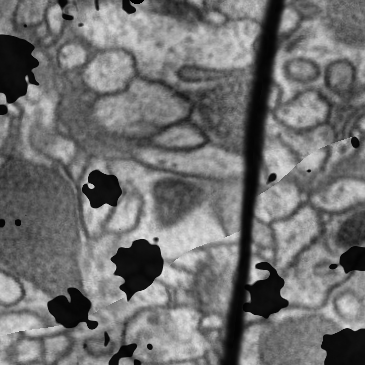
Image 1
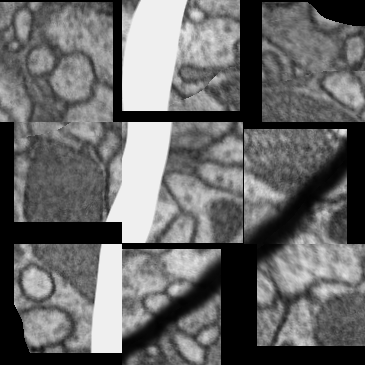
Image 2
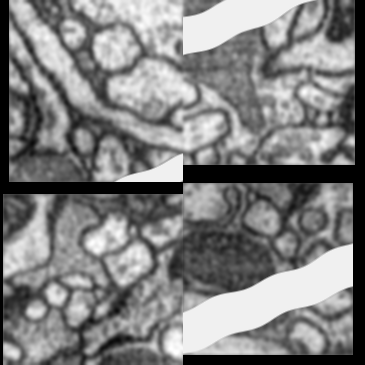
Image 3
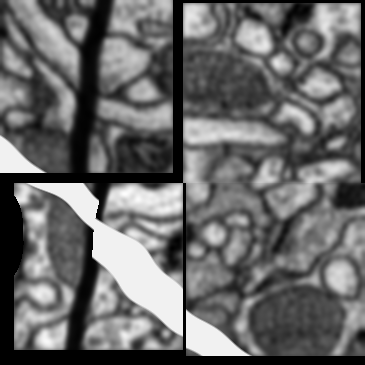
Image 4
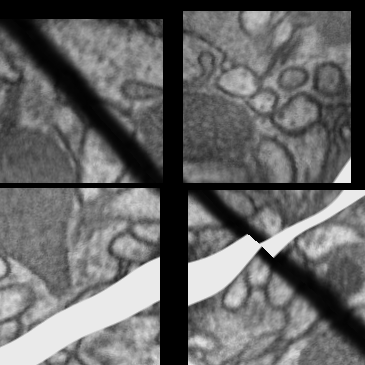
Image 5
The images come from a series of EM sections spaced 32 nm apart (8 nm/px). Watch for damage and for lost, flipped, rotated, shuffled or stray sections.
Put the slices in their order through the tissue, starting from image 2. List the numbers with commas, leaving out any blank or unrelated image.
2, 1, 5, 3, 4

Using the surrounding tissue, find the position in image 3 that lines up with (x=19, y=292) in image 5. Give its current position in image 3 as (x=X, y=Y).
(x=212, y=119)

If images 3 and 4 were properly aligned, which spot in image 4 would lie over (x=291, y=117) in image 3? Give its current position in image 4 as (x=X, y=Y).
(x=105, y=308)

